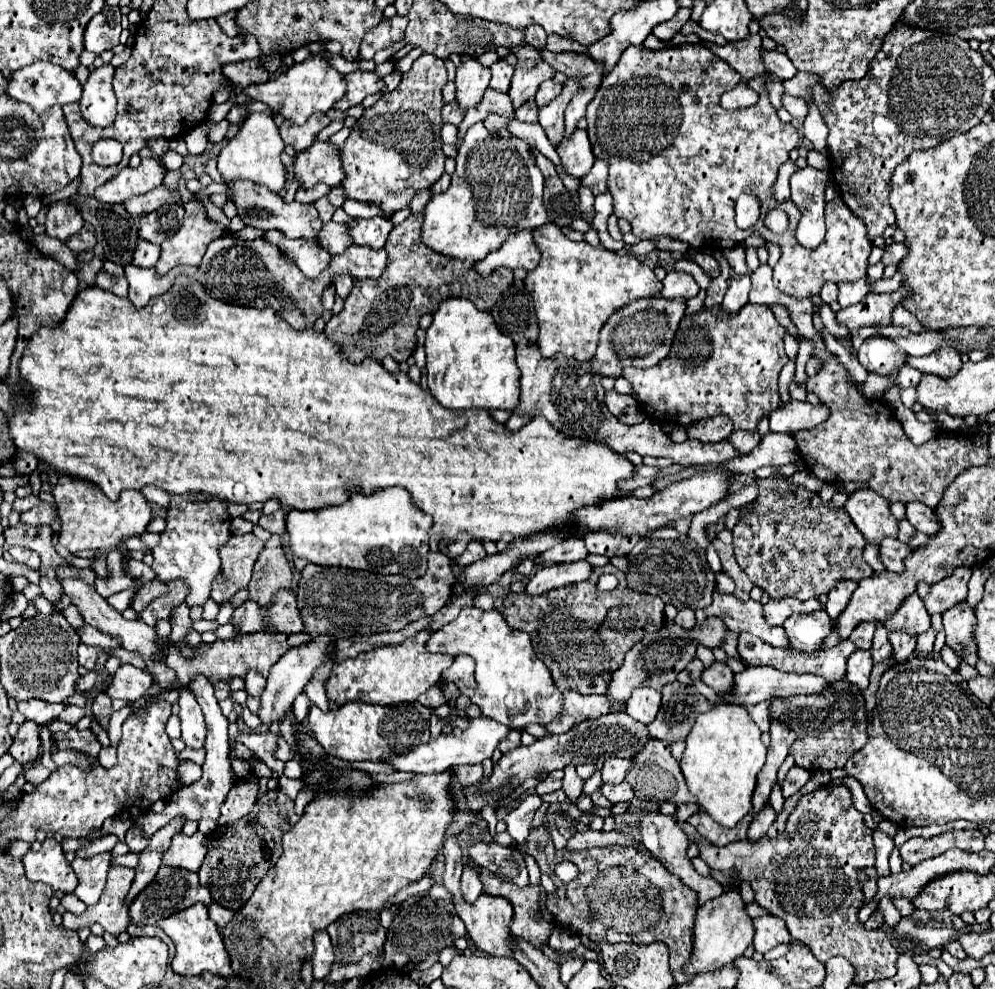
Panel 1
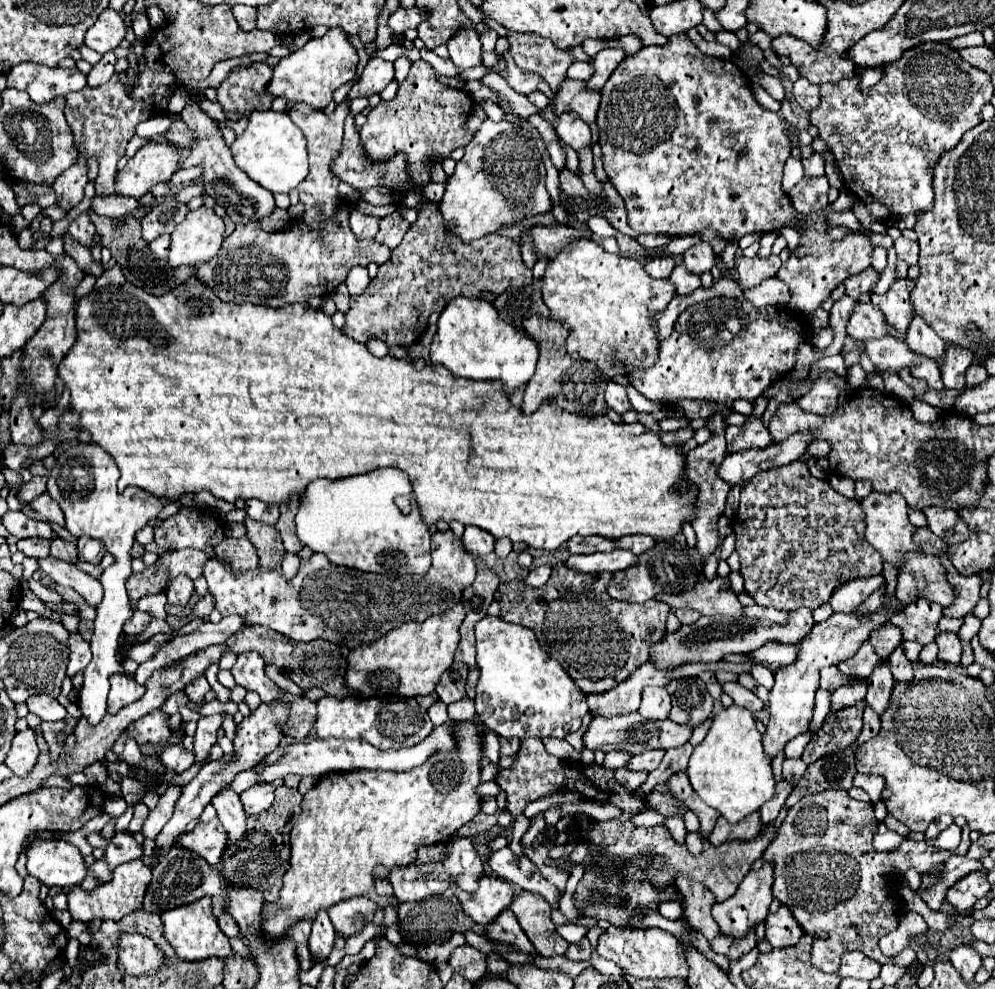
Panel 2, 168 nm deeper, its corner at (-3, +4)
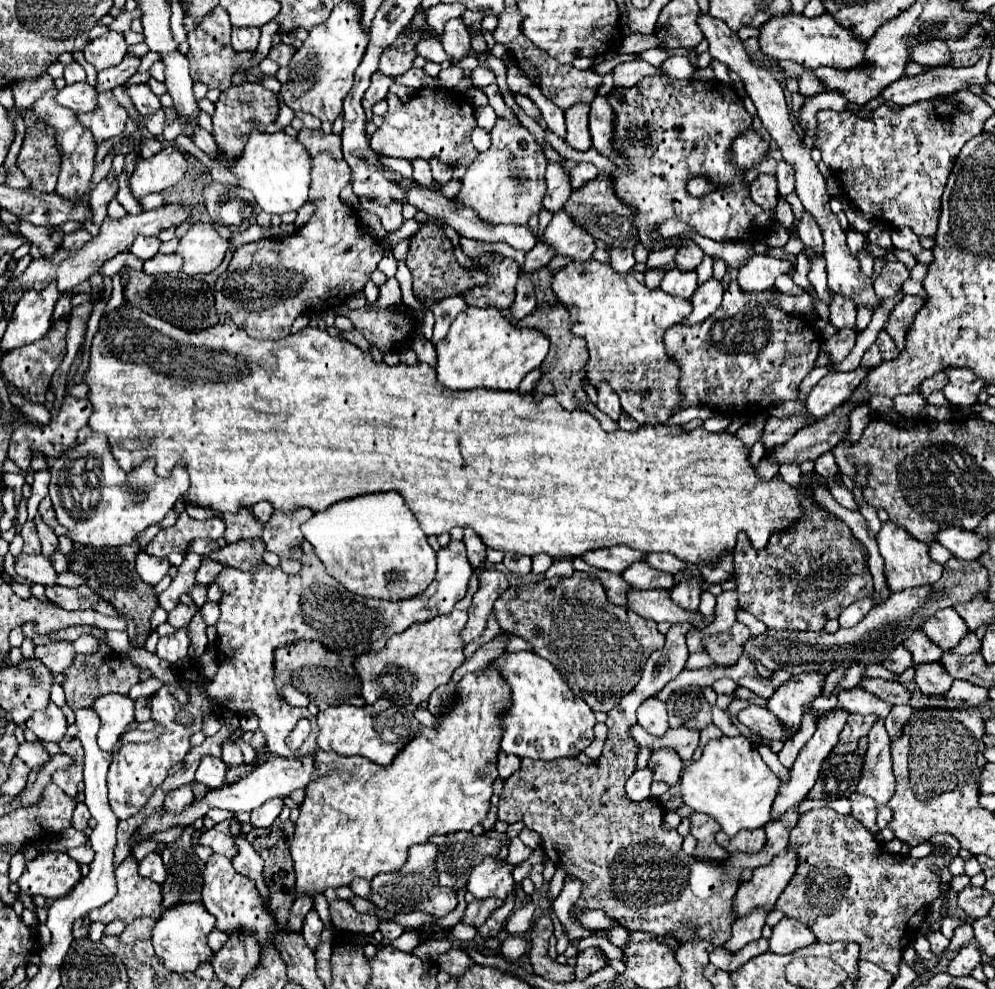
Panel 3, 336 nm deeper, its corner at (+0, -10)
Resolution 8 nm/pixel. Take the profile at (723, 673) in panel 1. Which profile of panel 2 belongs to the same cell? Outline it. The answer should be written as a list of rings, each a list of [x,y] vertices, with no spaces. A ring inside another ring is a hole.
[[[738,681],[722,683],[722,691],[724,691],[724,693],[728,693],[728,695],[734,699],[734,703],[736,703],[736,705],[746,707],[746,709],[750,709],[752,713],[756,713],[758,709],[762,709],[762,707],[764,707],[764,703],[762,703],[762,701],[760,701],[752,691],[748,691],[746,687],[742,687]]]

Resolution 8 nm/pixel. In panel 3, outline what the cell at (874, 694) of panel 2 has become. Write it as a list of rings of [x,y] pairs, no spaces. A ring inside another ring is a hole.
[[[881,719],[869,731],[867,739],[869,749],[865,753],[863,773],[857,783],[857,791],[871,797],[875,803],[887,803],[895,791],[895,777],[891,771],[891,741]]]

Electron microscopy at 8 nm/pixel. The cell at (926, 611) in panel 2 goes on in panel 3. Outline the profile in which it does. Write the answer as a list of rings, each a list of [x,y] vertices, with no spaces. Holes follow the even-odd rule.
[[[919,629],[915,631],[907,643],[903,643],[905,649],[911,651],[915,663],[931,663],[931,661],[937,661],[939,655],[943,655],[943,651],[939,651],[939,647],[935,647],[935,643],[931,643],[931,639]]]

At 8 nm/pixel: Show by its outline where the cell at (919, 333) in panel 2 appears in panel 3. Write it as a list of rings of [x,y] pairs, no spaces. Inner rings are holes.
[[[941,371],[941,373],[937,373],[937,375],[933,375],[933,377],[929,377],[929,379],[925,379],[923,383],[921,383],[921,393],[923,393],[923,397],[927,397],[929,393],[933,393],[933,391],[941,391],[945,385],[947,385],[947,375]]]

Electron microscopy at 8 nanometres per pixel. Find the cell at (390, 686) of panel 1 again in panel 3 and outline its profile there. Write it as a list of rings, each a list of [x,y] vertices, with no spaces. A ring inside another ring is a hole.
[[[475,569],[471,575],[467,595],[455,605],[455,609],[449,615],[437,615],[429,621],[415,623],[403,633],[393,635],[381,651],[369,651],[355,659],[355,669],[363,683],[363,697],[367,703],[375,703],[379,697],[387,697],[399,705],[403,705],[405,701],[421,705],[431,697],[431,693],[437,687],[449,683],[455,669],[461,667],[465,661],[465,643],[461,641],[459,633],[467,625],[467,609],[477,589],[479,569]]]

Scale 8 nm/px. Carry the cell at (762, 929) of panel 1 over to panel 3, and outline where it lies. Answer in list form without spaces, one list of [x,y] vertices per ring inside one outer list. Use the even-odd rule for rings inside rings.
[[[783,917],[773,927],[773,935],[769,939],[769,949],[777,955],[785,955],[785,953],[793,953],[801,947],[807,947],[815,941],[817,941],[817,937],[813,935],[813,931],[807,925],[803,925],[799,919]]]

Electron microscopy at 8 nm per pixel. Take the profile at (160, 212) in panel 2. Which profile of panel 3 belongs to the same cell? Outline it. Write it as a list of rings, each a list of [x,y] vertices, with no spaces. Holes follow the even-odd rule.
[[[139,237],[139,239],[135,239],[135,243],[131,247],[131,253],[145,261],[145,259],[151,259],[157,253],[159,245],[161,243],[159,243],[157,237]]]

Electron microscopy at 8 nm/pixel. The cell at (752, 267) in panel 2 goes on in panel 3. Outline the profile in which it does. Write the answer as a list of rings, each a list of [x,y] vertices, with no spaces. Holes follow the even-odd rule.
[[[755,255],[739,269],[739,285],[745,291],[767,291],[779,275],[793,275],[793,265],[785,259]]]

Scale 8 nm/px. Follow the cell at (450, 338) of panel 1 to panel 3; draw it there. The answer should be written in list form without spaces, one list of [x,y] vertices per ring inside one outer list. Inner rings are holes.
[[[467,307],[451,323],[449,333],[435,345],[437,379],[449,389],[507,389],[515,391],[523,377],[537,369],[549,353],[549,339],[527,327],[509,323],[497,307]]]

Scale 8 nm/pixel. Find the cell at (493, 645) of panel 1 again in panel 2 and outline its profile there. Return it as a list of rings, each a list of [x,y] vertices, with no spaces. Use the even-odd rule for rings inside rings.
[[[486,615],[482,621],[476,623],[476,659],[480,665],[480,679],[476,683],[476,715],[488,727],[494,729],[500,737],[558,737],[564,739],[568,733],[574,733],[582,727],[582,719],[588,713],[586,693],[570,681],[570,675],[562,669],[562,665],[546,655],[546,651],[538,645],[536,635],[514,623],[506,623],[500,617]]]

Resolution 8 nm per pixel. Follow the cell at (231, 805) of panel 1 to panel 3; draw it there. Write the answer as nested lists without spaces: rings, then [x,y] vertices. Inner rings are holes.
[[[281,797],[269,799],[267,803],[263,803],[261,807],[257,807],[257,809],[251,813],[251,823],[253,823],[253,827],[271,827],[271,823],[279,817],[281,809],[283,809],[283,799],[281,799]]]

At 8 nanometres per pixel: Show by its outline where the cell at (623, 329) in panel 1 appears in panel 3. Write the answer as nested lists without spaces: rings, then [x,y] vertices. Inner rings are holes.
[[[713,277],[707,283],[699,285],[693,295],[693,313],[683,323],[695,325],[695,323],[701,323],[707,317],[711,317],[713,311],[721,305],[721,293],[723,293],[723,285],[721,285],[721,281],[717,281]]]

